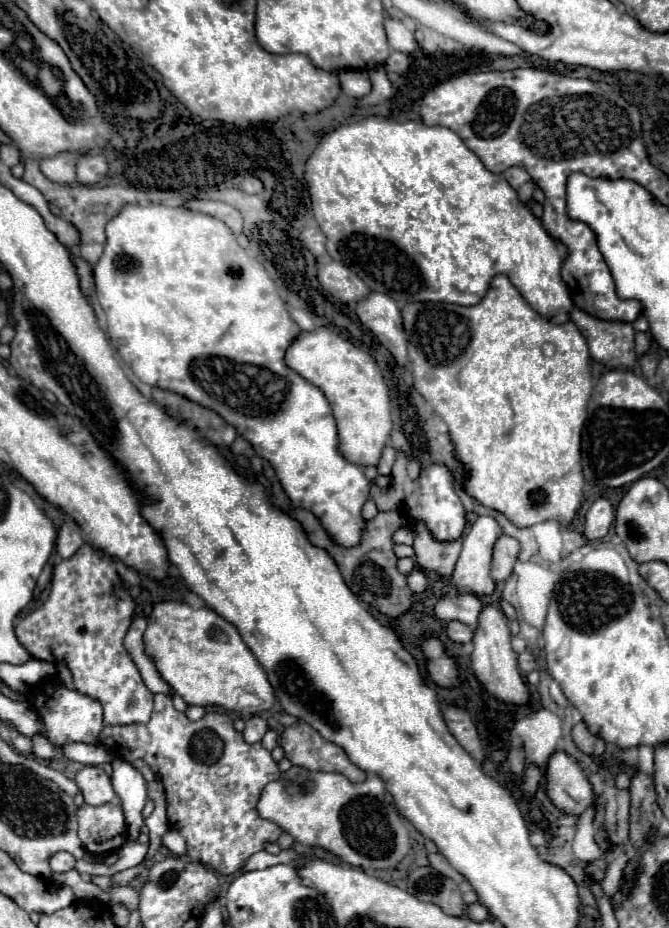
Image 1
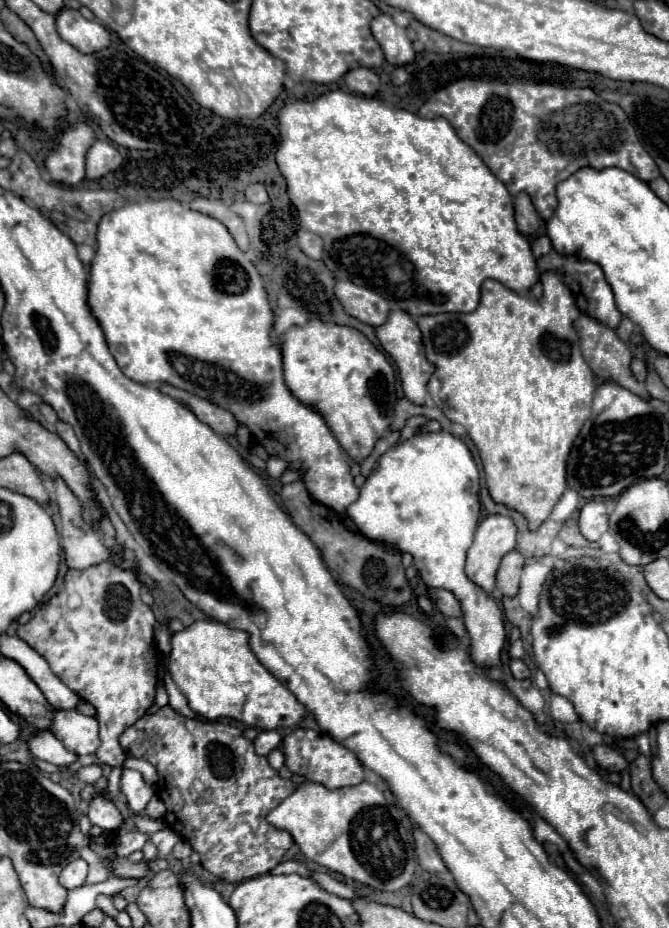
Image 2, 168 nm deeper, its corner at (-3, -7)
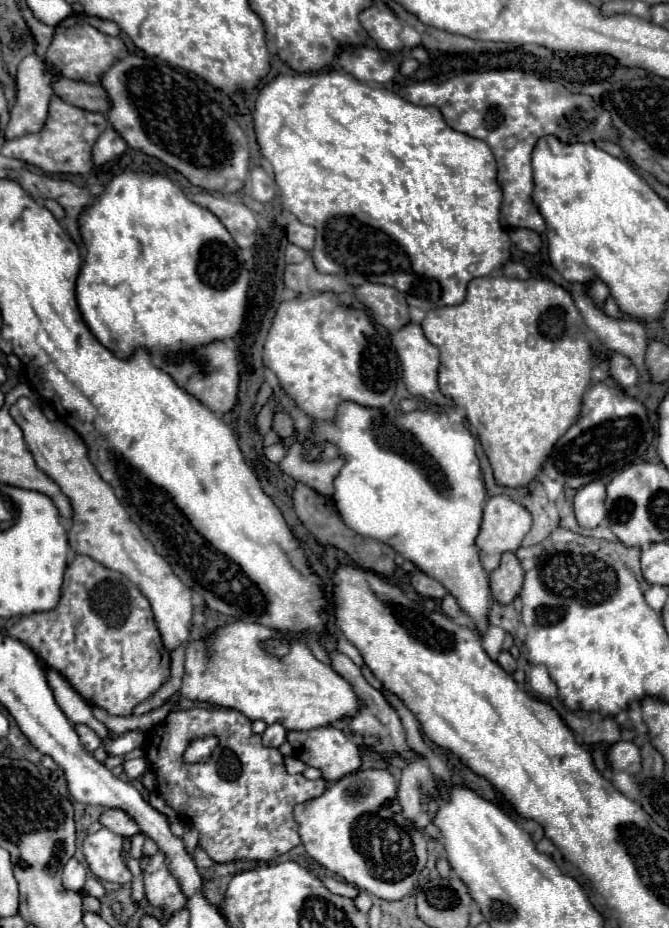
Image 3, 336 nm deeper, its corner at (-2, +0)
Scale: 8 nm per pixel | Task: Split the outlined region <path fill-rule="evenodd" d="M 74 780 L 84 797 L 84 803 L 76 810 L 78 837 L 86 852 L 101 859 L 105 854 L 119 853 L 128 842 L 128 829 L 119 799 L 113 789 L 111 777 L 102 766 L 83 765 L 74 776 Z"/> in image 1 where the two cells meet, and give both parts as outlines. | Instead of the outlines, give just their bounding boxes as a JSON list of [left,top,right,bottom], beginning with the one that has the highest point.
[[74,765,116,806],[76,799,128,859]]

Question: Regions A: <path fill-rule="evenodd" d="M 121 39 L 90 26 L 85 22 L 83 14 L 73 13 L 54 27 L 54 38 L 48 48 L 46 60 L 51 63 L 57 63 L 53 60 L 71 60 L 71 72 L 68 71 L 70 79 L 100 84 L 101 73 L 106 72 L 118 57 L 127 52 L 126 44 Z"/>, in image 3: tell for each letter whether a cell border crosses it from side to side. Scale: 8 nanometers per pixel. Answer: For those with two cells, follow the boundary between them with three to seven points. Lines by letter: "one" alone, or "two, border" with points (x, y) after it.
A: one

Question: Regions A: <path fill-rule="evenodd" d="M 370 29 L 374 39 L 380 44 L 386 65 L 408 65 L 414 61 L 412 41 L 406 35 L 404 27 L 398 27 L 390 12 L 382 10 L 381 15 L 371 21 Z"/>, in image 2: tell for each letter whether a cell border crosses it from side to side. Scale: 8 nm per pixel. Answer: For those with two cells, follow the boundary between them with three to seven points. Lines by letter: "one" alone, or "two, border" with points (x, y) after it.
A: one

